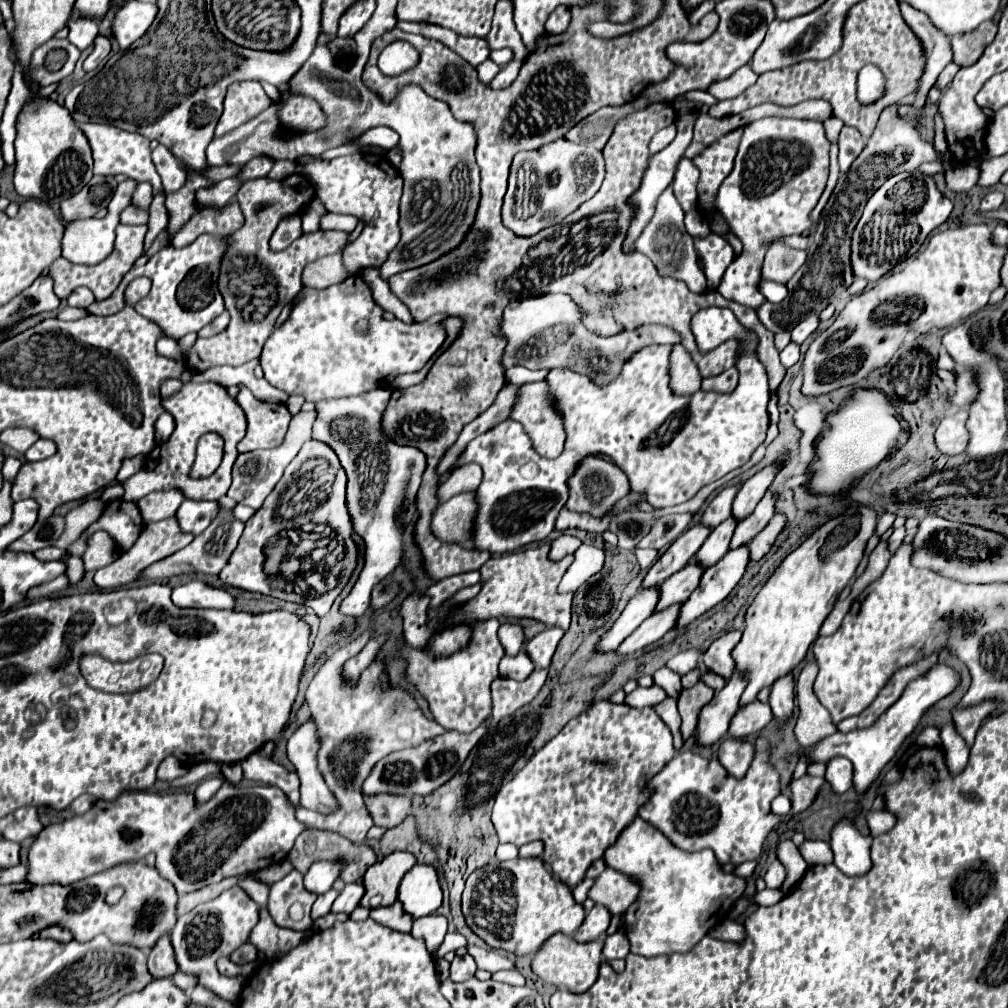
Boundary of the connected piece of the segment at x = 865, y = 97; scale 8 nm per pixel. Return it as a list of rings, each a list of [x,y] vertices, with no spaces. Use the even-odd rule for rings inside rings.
[[[873,64],[863,66],[859,70],[859,78],[857,78],[857,100],[866,105],[875,102],[883,94],[885,94],[883,72]]]

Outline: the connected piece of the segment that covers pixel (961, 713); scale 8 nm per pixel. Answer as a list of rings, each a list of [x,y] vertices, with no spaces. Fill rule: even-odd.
[[[983,700],[977,706],[967,706],[957,712],[953,712],[953,722],[957,726],[957,732],[963,736],[963,740],[971,746],[975,740],[975,732],[981,726],[983,718],[989,716],[993,710],[997,710],[1001,704],[997,700]]]

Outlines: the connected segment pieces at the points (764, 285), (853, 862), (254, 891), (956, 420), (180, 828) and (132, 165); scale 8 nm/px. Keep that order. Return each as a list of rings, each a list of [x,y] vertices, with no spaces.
[[[761,280],[759,282],[759,290],[761,294],[773,302],[773,304],[779,304],[785,296],[787,296],[787,286],[785,284],[777,284],[777,282],[767,282],[767,280]]]
[[[855,812],[853,816],[841,818],[839,824],[835,824],[835,828],[831,830],[831,840],[829,840],[829,844],[831,844],[831,852],[833,852],[833,864],[835,864],[843,874],[847,874],[847,876],[863,876],[863,874],[871,868],[871,858],[869,858],[871,838],[869,838],[869,836],[863,836],[863,834],[855,828],[855,816],[857,816],[857,812]]]
[[[245,876],[245,878],[239,880],[237,886],[243,888],[243,890],[245,890],[261,908],[267,906],[267,896],[269,896],[269,886],[267,886],[267,884],[261,884],[261,882],[257,882],[255,878]]]
[[[967,412],[949,414],[941,420],[941,424],[935,432],[935,442],[943,454],[965,452],[967,442],[969,442],[969,432],[965,428],[965,420],[967,420]]]
[[[229,782],[217,790],[217,794],[205,802],[195,802],[191,792],[123,792],[117,800],[105,802],[99,800],[89,812],[77,814],[57,824],[45,826],[33,840],[29,848],[29,864],[25,882],[29,884],[73,884],[83,878],[89,878],[97,872],[113,868],[121,862],[137,862],[143,860],[145,854],[155,852],[159,874],[173,882],[179,894],[201,890],[209,884],[217,884],[229,876],[245,876],[255,874],[271,864],[279,864],[287,858],[293,848],[297,836],[305,830],[305,824],[297,822],[295,808],[287,800],[287,796],[279,788],[257,786],[257,788],[237,788]]]
[[[79,124],[81,132],[85,132],[89,146],[93,150],[93,174],[101,176],[115,176],[115,174],[125,174],[137,182],[149,182],[153,188],[153,196],[163,192],[161,178],[157,176],[157,170],[153,168],[151,162],[151,148],[149,140],[137,132],[125,132],[119,128],[113,128],[111,124]]]

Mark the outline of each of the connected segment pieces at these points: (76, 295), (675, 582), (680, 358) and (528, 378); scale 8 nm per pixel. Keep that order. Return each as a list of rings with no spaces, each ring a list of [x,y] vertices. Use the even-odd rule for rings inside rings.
[[[77,288],[69,298],[67,298],[67,304],[69,306],[75,306],[75,308],[89,308],[91,304],[95,302],[91,290],[87,288]]]
[[[695,558],[685,568],[675,572],[669,580],[665,580],[661,584],[661,598],[659,598],[659,604],[655,610],[659,612],[659,610],[667,608],[669,604],[689,600],[691,592],[699,586],[703,572],[705,572],[705,566],[701,566]]]
[[[681,344],[671,352],[671,384],[677,394],[693,394],[701,388],[701,374],[691,354]]]
[[[513,366],[505,374],[507,374],[507,382],[511,382],[511,384],[527,384],[527,382],[535,382],[535,380],[545,380],[549,370],[542,369],[539,372],[531,372],[523,366]]]

